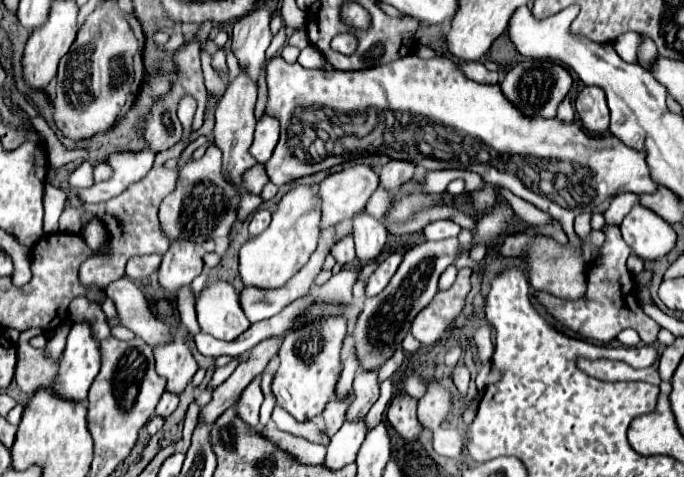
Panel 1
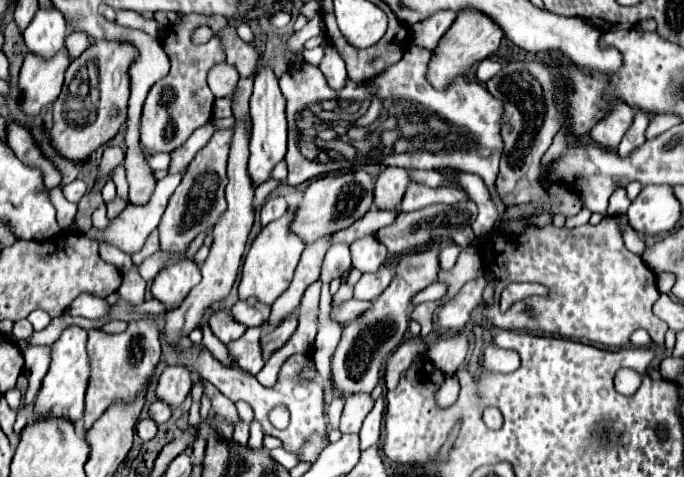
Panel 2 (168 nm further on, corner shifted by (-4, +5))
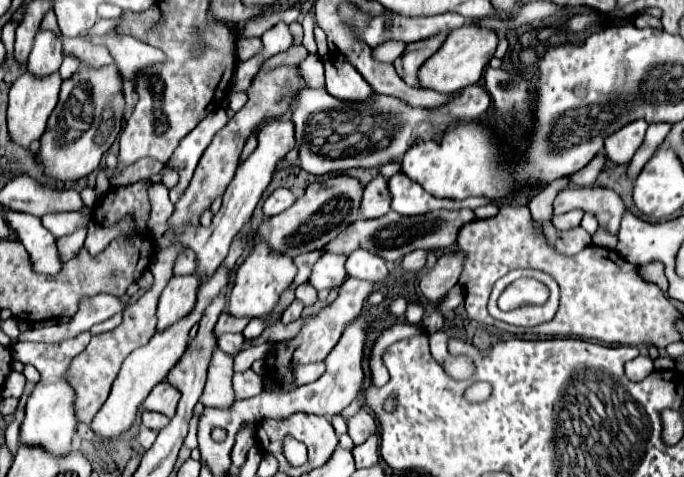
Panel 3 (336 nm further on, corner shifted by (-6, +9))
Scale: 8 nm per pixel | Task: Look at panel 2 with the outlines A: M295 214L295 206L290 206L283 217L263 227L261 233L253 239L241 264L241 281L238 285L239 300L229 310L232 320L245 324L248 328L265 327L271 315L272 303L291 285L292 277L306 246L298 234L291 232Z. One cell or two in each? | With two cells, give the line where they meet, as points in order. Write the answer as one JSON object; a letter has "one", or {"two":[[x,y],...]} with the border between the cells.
{"A":{"two":[[239,300],[255,298],[261,303],[271,305]]}}

